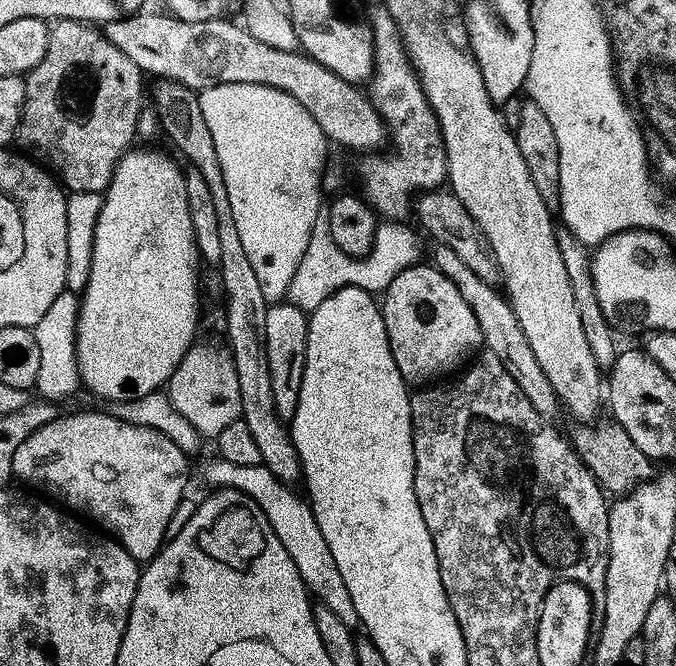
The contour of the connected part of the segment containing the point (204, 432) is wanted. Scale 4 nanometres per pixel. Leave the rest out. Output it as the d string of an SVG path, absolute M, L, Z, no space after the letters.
M199 346L189 348L188 353L184 355L183 360L180 361L176 371L172 373L172 377L167 382L166 397L176 408L178 414L190 426L196 428L204 438L208 436L216 438L220 431L237 423L242 416L242 394L238 390L238 374L231 355L227 351L215 352L212 348L199 348Z

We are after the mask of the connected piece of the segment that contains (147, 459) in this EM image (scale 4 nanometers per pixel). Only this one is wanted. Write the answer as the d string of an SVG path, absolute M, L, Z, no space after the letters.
M76 412L73 416L57 414L52 421L29 434L13 454L12 476L45 488L49 492L47 495L57 496L52 498L65 509L76 507L89 512L98 523L109 528L107 531L136 561L147 562L156 557L162 544L156 540L140 540L136 528L167 529L168 511L176 507L177 501L186 492L184 483L188 480L188 460L189 457L174 446L170 438L153 428L130 424L127 420L117 419L114 414L106 416L100 412Z

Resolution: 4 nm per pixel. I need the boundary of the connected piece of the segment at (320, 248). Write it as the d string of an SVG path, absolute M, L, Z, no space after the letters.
M396 222L377 223L370 255L367 258L357 258L344 253L338 242L334 242L327 227L316 226L289 284L287 299L300 308L311 310L326 302L326 298L330 298L330 294L340 288L355 286L364 292L383 293L399 272L413 267L421 259L417 242L412 240L410 233L403 232L400 228L403 227Z

